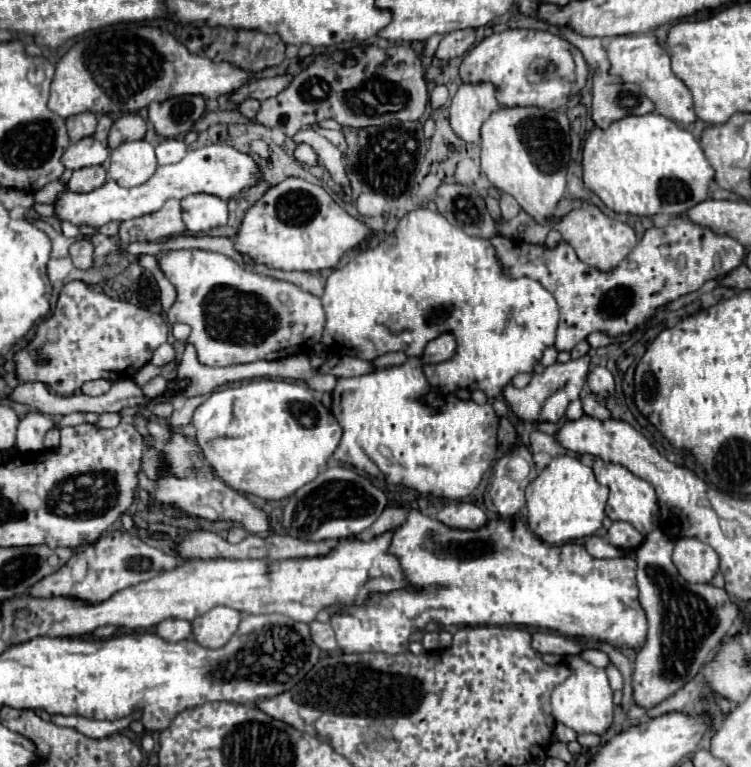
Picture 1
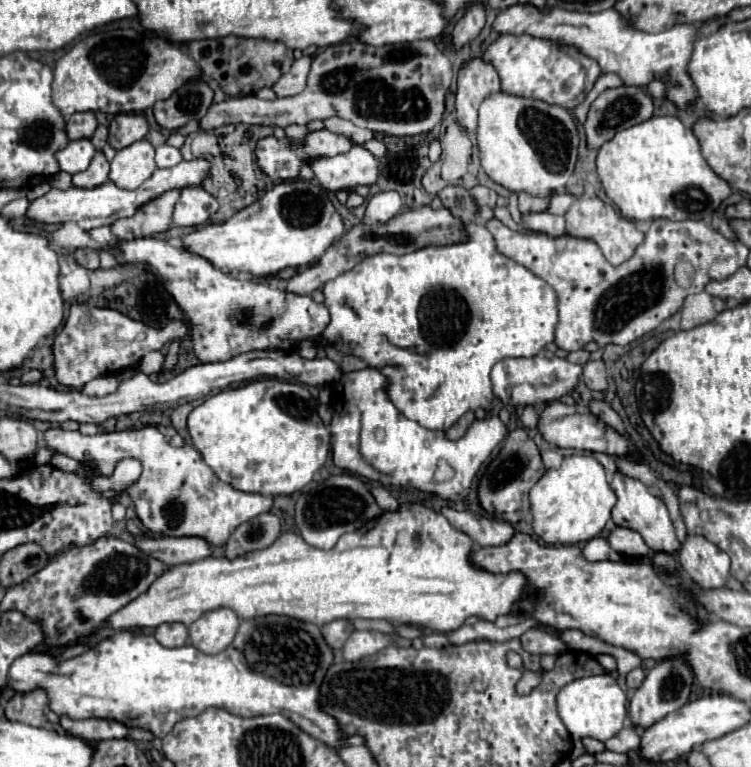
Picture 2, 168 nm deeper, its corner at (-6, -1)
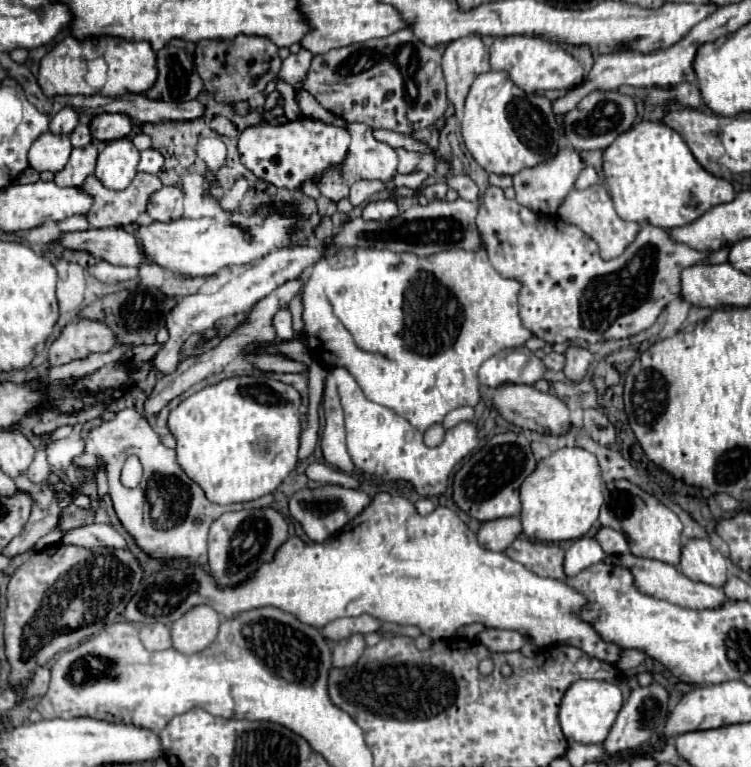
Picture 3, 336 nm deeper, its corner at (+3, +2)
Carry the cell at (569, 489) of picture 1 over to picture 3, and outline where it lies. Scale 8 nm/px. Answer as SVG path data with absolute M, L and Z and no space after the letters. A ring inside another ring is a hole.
M561 448L537 462L535 472L521 484L521 522L529 540L565 542L589 532L603 504L601 470L595 454L583 448Z

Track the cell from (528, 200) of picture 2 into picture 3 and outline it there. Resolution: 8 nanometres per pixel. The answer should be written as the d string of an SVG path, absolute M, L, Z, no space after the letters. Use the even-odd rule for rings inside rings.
M559 148L557 154L533 168L525 168L521 172L517 172L513 176L513 188L515 188L515 200L523 206L527 206L529 210L537 212L537 214L555 214L561 200L565 200L565 196L573 190L575 180L579 176L579 172L585 168L587 164L581 160L579 150L575 148Z

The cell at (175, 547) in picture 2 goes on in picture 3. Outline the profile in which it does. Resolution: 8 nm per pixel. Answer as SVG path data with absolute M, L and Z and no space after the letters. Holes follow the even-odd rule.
M109 524L79 526L61 536L61 544L75 544L83 548L125 548L125 540Z

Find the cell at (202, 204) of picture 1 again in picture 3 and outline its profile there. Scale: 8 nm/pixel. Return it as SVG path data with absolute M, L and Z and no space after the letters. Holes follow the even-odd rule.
M163 186L153 192L147 204L147 214L157 222L171 222L183 216L183 192L175 186Z

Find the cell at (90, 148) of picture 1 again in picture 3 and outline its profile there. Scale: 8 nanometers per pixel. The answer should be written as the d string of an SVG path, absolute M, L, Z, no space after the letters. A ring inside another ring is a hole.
M45 132L33 142L27 154L27 160L31 168L37 172L43 172L43 170L59 172L67 164L71 150L73 146L69 142L69 136L57 136L57 134Z

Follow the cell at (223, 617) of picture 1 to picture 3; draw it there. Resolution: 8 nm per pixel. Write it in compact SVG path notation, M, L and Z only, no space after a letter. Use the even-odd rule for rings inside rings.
M195 606L171 624L173 648L183 654L205 650L217 636L219 614L209 606Z

